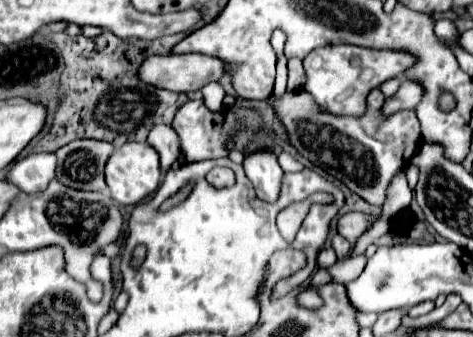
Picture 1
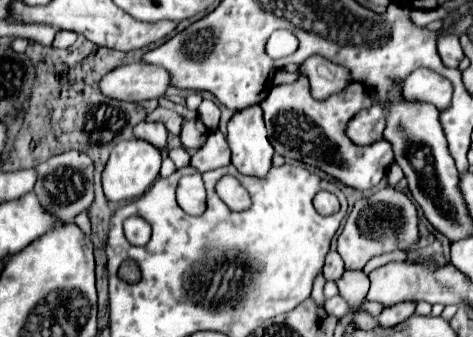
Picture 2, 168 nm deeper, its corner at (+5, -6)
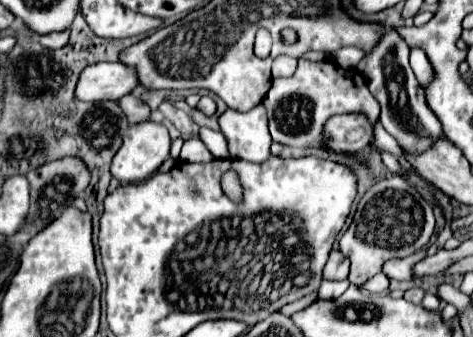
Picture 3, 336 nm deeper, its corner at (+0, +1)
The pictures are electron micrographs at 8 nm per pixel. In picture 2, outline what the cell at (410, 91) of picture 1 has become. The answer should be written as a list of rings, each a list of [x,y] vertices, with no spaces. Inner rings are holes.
[[[378,104],[358,112],[346,126],[348,138],[358,146],[378,142],[382,138],[382,132],[384,132],[384,110]]]

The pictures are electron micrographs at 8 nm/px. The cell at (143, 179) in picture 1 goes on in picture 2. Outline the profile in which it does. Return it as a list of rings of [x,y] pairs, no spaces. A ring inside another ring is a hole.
[[[138,138],[124,140],[116,144],[102,172],[104,194],[112,202],[128,202],[128,200],[140,198],[154,184],[154,180],[158,178],[158,172],[160,172],[160,150],[156,146]]]

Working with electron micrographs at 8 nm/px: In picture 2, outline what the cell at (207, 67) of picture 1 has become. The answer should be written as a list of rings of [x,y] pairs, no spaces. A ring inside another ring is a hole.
[[[126,64],[108,72],[100,80],[100,92],[112,100],[142,102],[158,98],[168,88],[168,72],[150,64]]]

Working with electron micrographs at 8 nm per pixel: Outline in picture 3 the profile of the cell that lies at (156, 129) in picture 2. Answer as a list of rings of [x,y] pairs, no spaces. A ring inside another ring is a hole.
[[[133,95],[121,97],[121,99],[119,99],[119,105],[123,107],[123,111],[125,111],[125,115],[127,115],[127,119],[129,119],[131,125],[133,125],[133,123],[143,123],[143,121],[147,121],[149,115],[151,115],[149,105],[143,103],[143,101],[139,101],[139,99],[135,99]]]

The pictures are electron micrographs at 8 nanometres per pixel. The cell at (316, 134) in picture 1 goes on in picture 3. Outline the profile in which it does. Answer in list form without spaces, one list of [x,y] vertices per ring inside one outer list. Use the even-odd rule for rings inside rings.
[[[299,59],[295,75],[287,79],[273,79],[273,85],[263,99],[263,105],[267,109],[273,141],[287,147],[313,149],[321,153],[331,153],[331,149],[325,145],[323,135],[323,127],[329,117],[339,113],[365,113],[371,121],[377,121],[379,115],[379,103],[369,93],[365,77],[355,69],[341,69],[331,61],[311,63]]]

